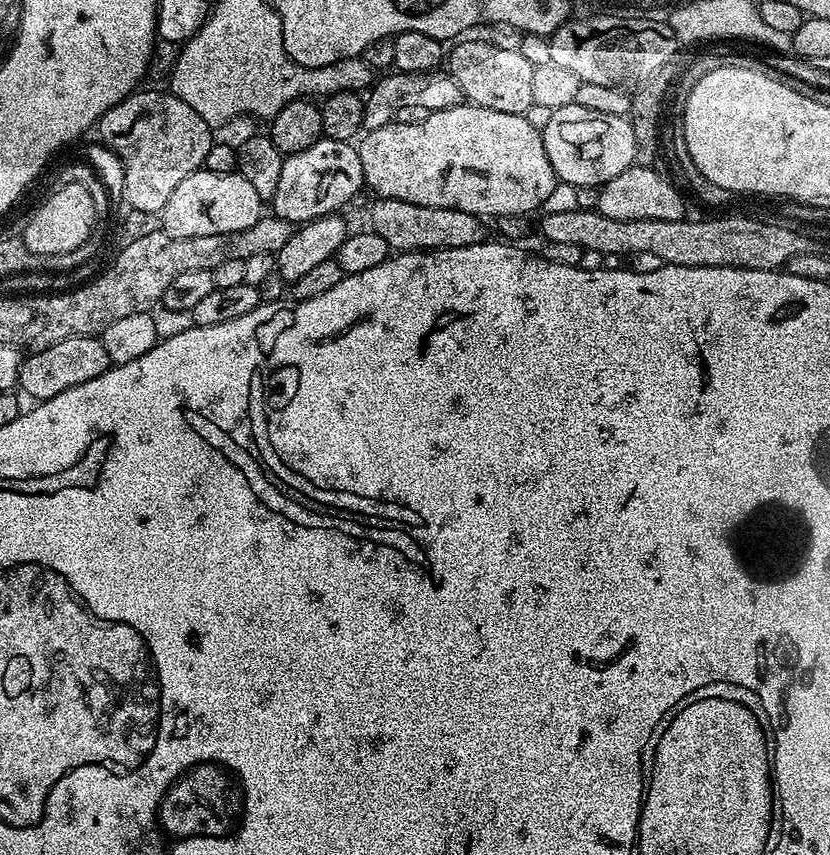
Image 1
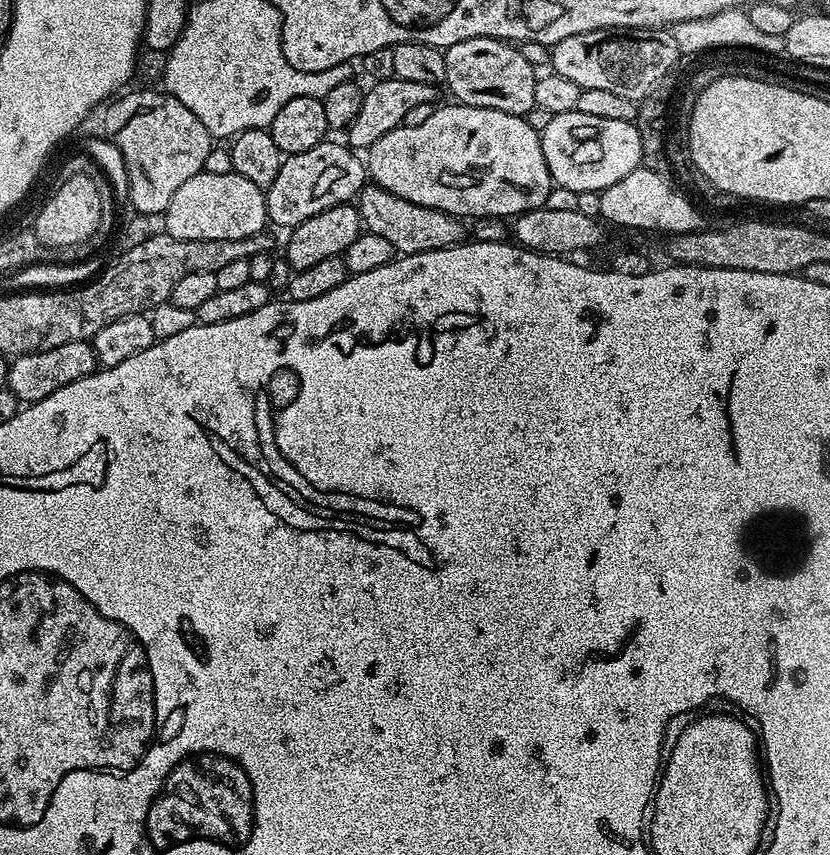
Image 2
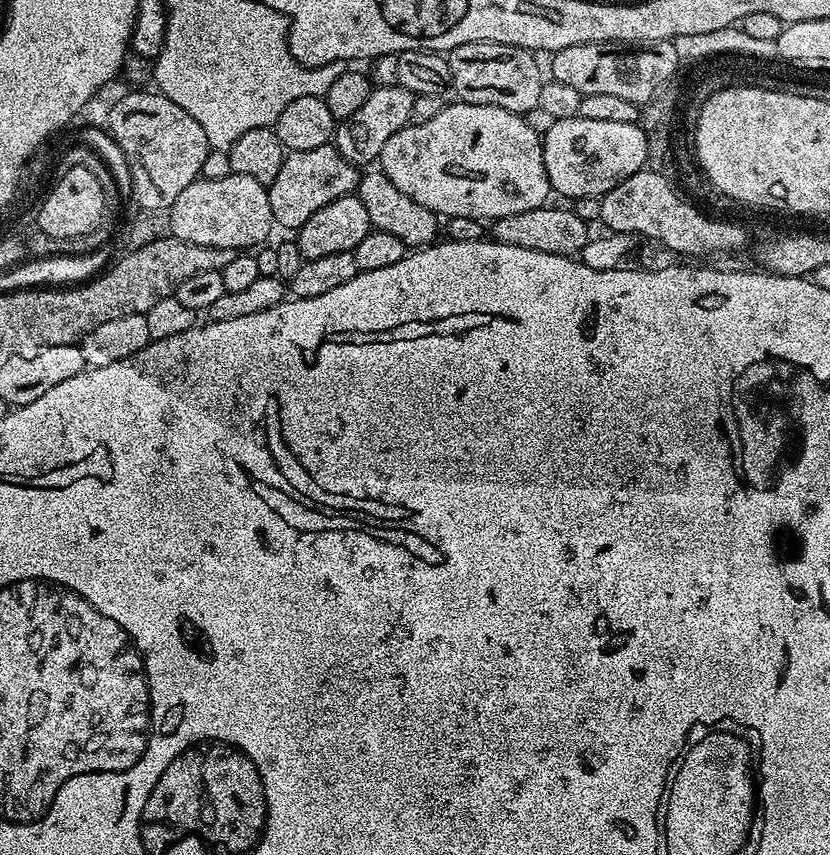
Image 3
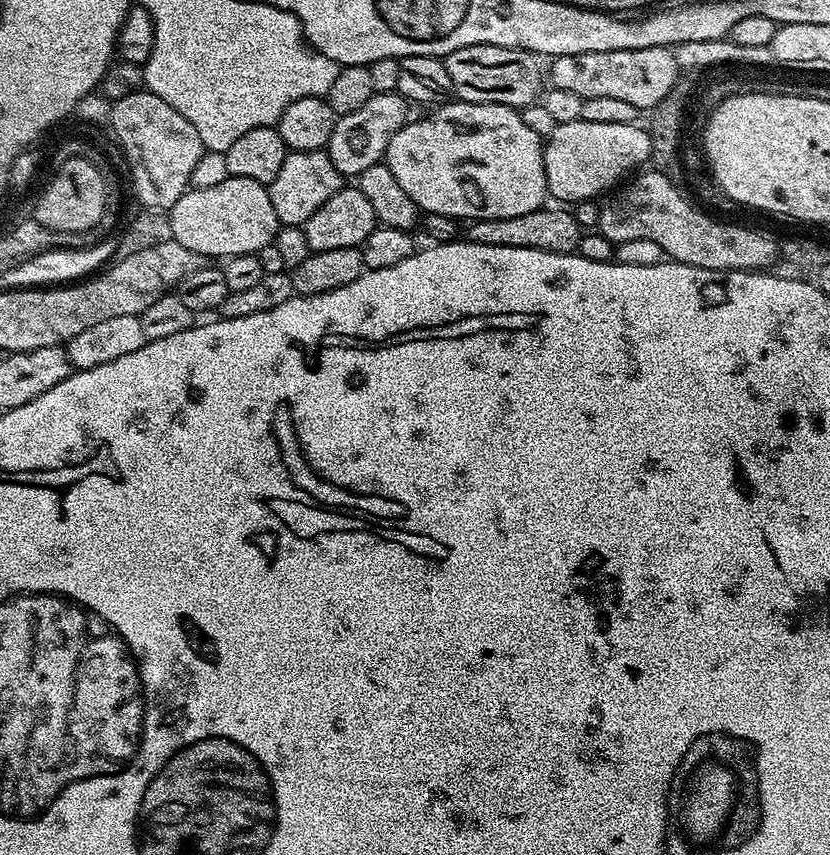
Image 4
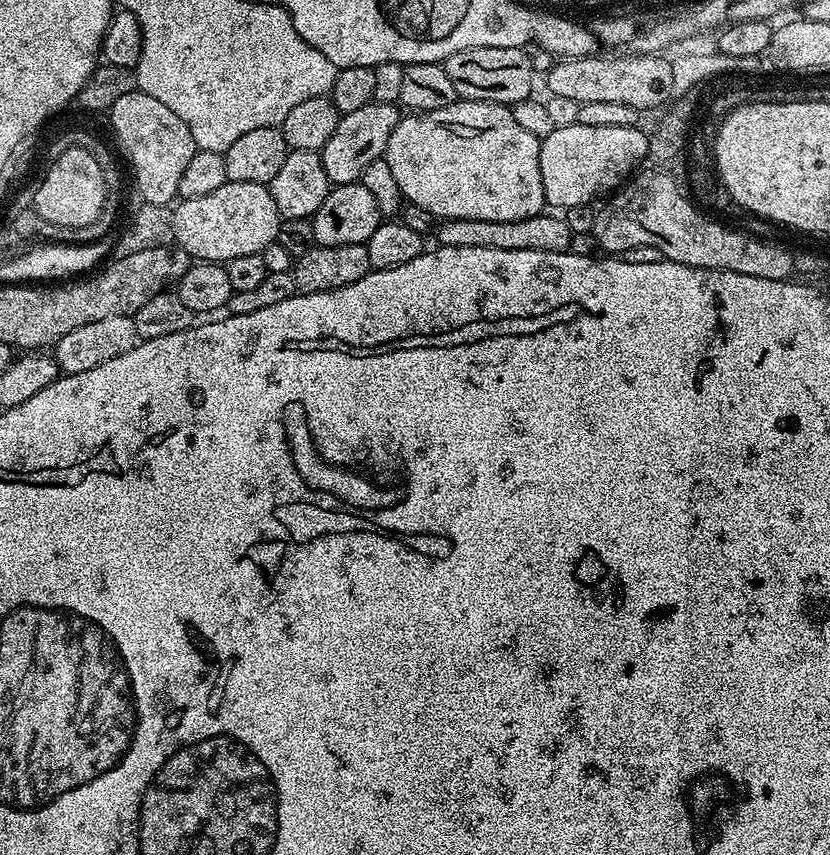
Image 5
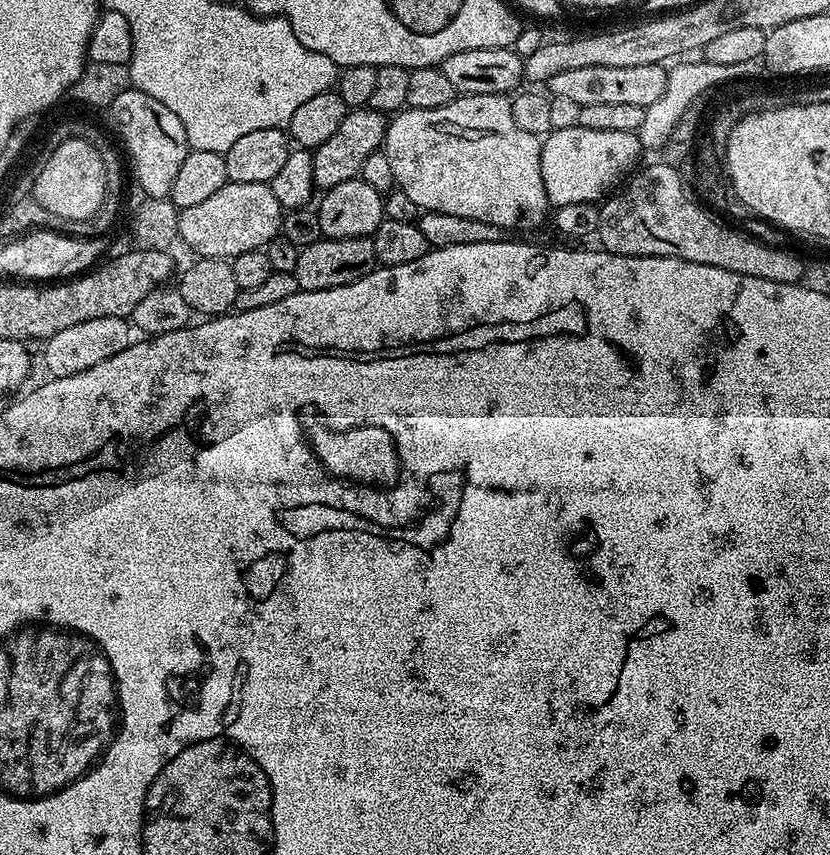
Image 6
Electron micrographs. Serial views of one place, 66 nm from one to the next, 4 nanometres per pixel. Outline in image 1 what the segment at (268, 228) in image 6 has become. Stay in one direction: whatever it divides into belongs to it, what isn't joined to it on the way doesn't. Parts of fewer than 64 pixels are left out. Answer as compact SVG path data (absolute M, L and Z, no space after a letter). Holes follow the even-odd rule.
M233 170L226 174L214 174L213 172L198 171L190 174L179 184L178 190L170 194L170 202L166 202L162 213L162 228L168 235L174 238L198 238L202 234L226 234L234 230L246 230L246 226L254 226L262 215L262 202L254 191L254 186L246 182L239 172Z

